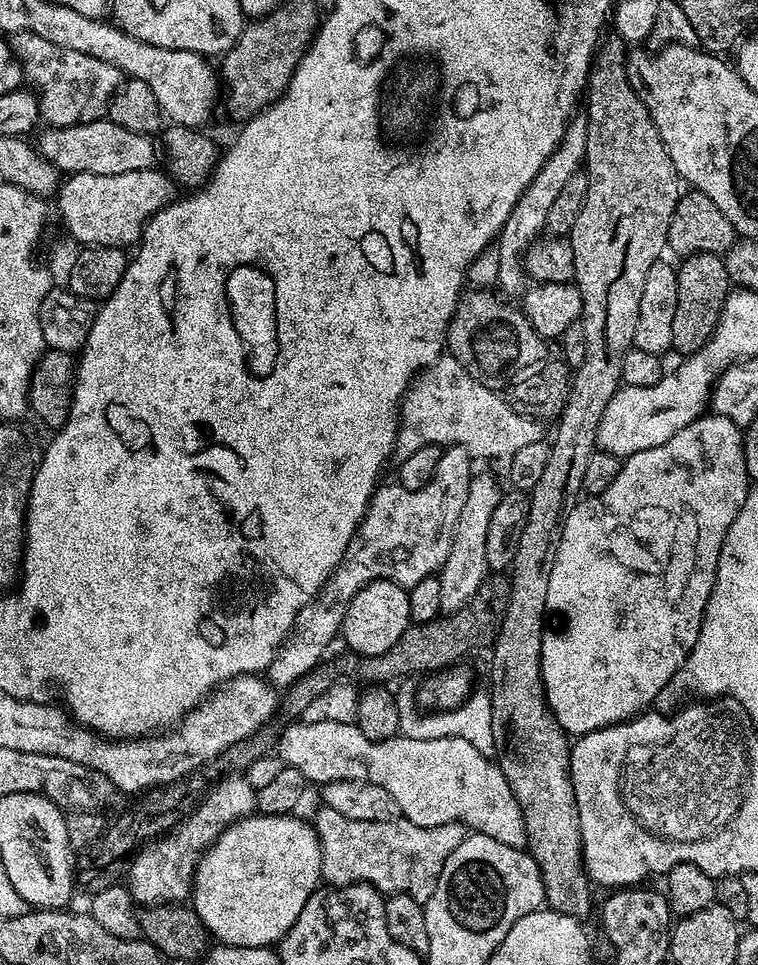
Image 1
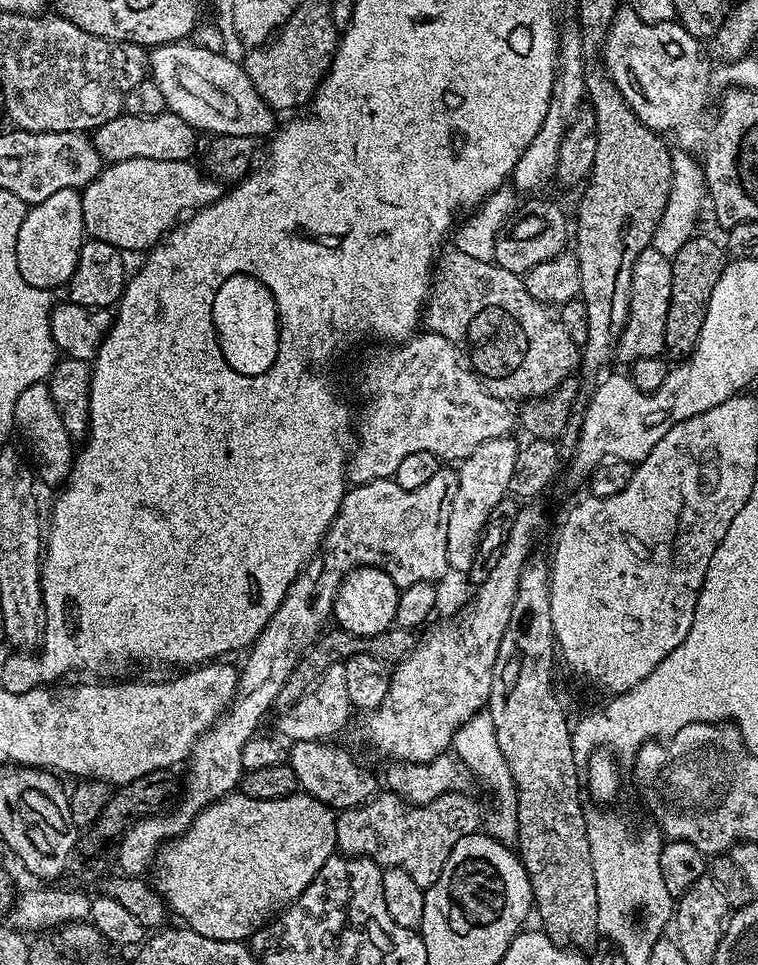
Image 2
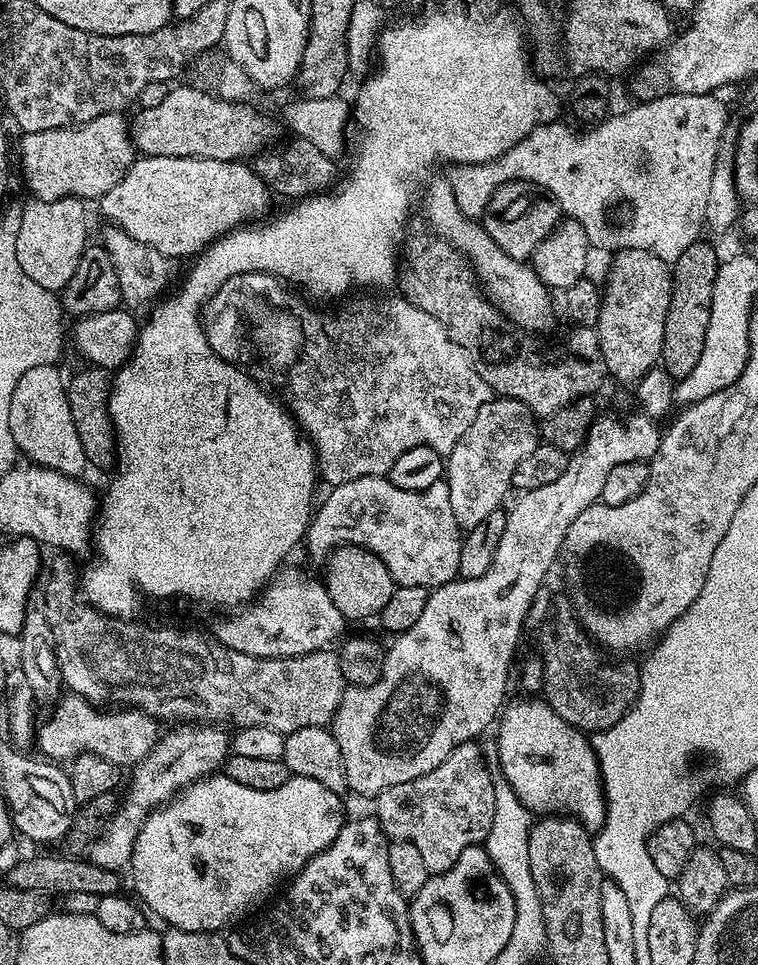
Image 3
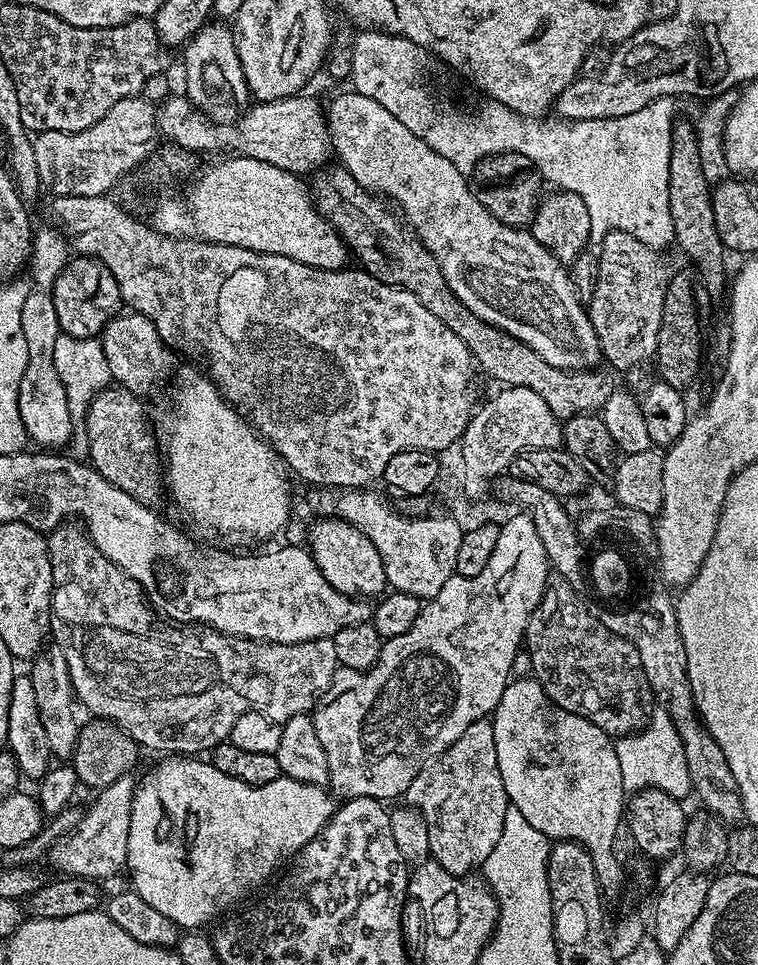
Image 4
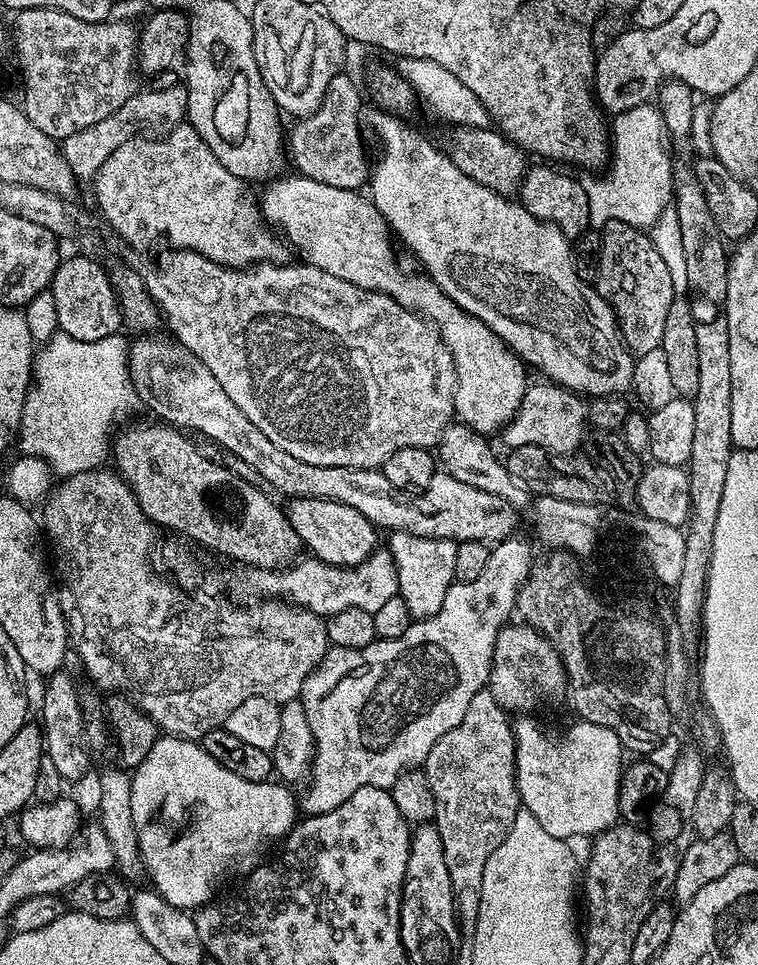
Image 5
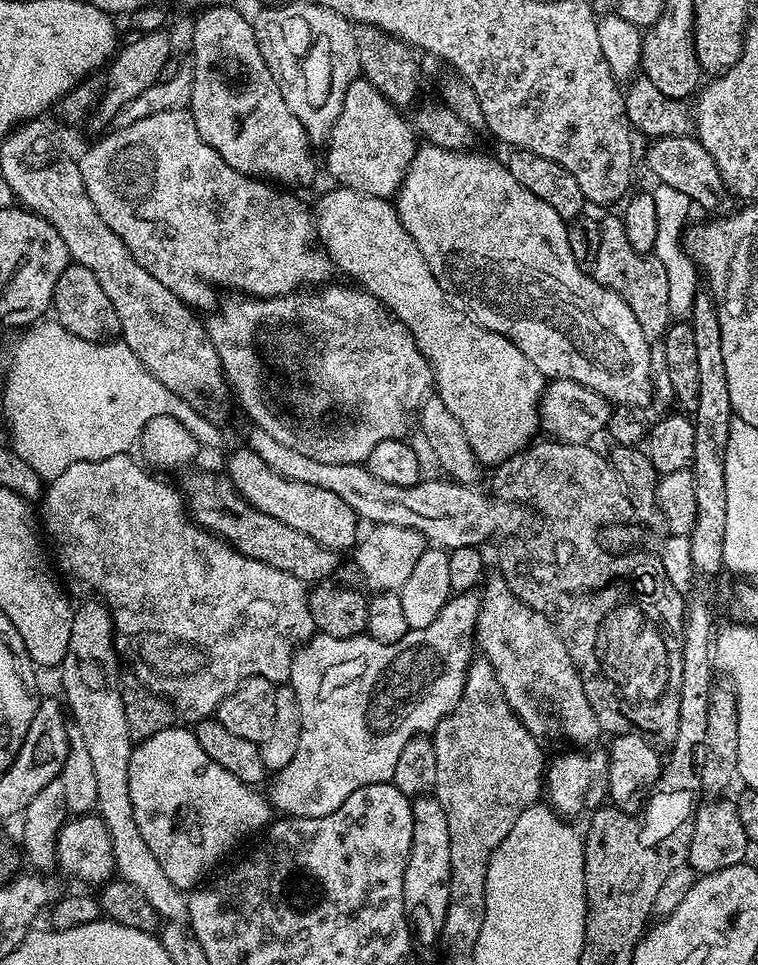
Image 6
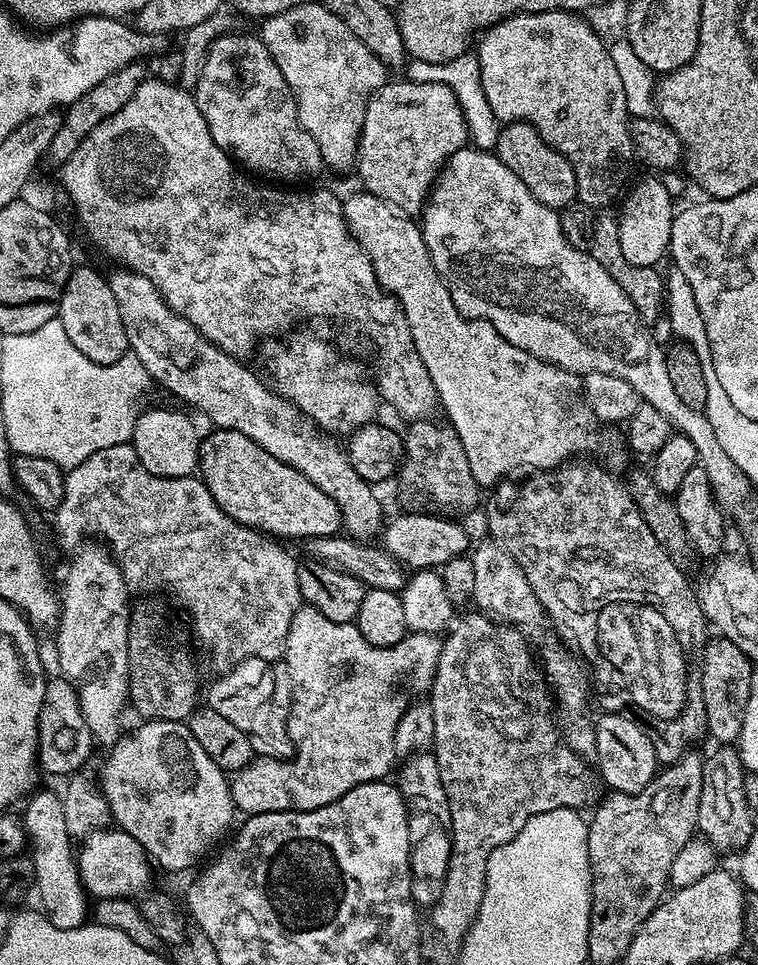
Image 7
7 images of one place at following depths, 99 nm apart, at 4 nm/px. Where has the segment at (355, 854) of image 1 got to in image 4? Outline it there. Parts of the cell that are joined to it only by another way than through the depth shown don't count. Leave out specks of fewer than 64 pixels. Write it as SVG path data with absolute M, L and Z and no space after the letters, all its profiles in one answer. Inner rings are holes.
M463 746L451 747L443 755L437 757L436 760L433 760L431 764L426 765L414 778L406 793L407 803L415 806L424 816L424 821L428 827L428 833L430 834L431 859L438 861L447 872L454 874L455 876L467 876L473 871L471 868L479 869L481 865L483 865L485 858L490 854L490 850L494 850L494 846L498 846L498 838L502 838L502 822L506 822L506 814L510 807L506 790L503 788L502 778L499 776L499 770L495 766L490 767L489 761L487 764L478 753L468 753L467 750L462 747ZM488 766L488 777L484 780L483 772L487 770Z

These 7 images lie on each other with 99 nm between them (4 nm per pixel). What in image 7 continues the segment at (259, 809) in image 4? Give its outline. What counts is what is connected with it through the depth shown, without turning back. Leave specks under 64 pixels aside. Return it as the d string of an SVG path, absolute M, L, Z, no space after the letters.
M144 720L137 726L136 732L130 733L129 736L128 733L121 735L109 752L112 753L109 754L108 761L104 764L104 773L99 773L98 779L104 797L107 798L108 805L112 811L112 819L123 832L130 834L143 846L144 851L148 853L149 857L157 865L160 863L162 867L169 868L172 872L180 872L183 868L190 867L195 860L201 859L200 861L203 861L225 839L224 831L231 826L232 812L234 813L232 786L224 769L217 766L214 758L210 758L210 754L206 754L206 750L202 750L202 746L198 746L197 740L194 739L194 734L190 734L187 723L179 720Z

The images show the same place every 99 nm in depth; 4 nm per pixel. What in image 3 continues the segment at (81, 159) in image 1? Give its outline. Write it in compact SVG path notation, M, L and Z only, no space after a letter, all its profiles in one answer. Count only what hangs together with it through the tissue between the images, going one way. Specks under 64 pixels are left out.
M169 87L166 98L158 106L140 108L136 117L130 120L130 135L137 153L145 156L193 156L194 158L214 158L215 160L240 160L255 157L265 151L266 146L276 136L276 124L268 116L263 116L251 103L235 104L233 100L219 100L216 96L199 87Z

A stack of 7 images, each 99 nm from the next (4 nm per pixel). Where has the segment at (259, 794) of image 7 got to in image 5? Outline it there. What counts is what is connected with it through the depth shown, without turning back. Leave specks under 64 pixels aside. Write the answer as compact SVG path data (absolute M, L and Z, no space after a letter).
M513 534L497 543L489 551L482 575L474 578L474 582L453 582L450 590L446 590L442 610L430 618L413 622L406 634L389 640L378 638L365 648L329 647L320 665L306 678L298 697L304 704L310 734L314 734L316 743L310 773L312 789L305 794L304 800L302 796L302 808L307 815L326 814L342 806L354 790L366 786L391 789L403 772L423 765L442 734L454 730L454 726L466 718L474 694L488 684L496 639L501 628L513 619L517 611L516 593L532 571L532 548L518 537Z

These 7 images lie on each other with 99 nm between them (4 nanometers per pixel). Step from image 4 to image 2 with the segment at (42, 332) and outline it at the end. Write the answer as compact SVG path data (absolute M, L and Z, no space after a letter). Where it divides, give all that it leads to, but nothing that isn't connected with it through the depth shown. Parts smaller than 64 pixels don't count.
M45 381L28 386L18 396L15 403L15 427L26 444L28 450L26 454L35 470L37 479L43 485L46 483L54 486L53 488L63 485L72 470L72 461L75 460L76 450L72 437L62 425L60 411L54 406L54 400Z

